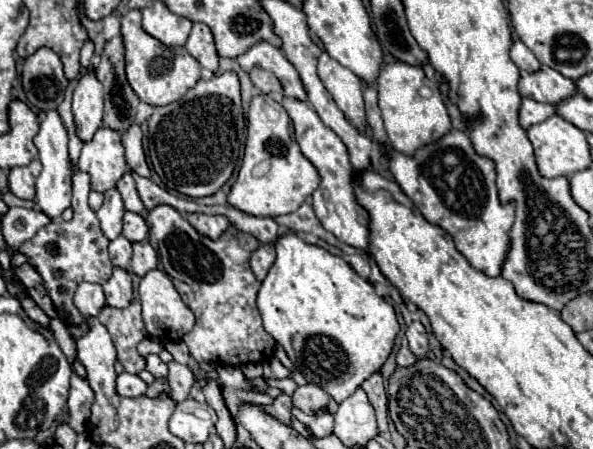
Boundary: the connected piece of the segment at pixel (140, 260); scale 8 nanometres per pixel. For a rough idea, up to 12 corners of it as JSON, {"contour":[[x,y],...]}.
{"contour":[[149,240],[133,244],[131,270],[145,276],[157,268],[157,254]]}

